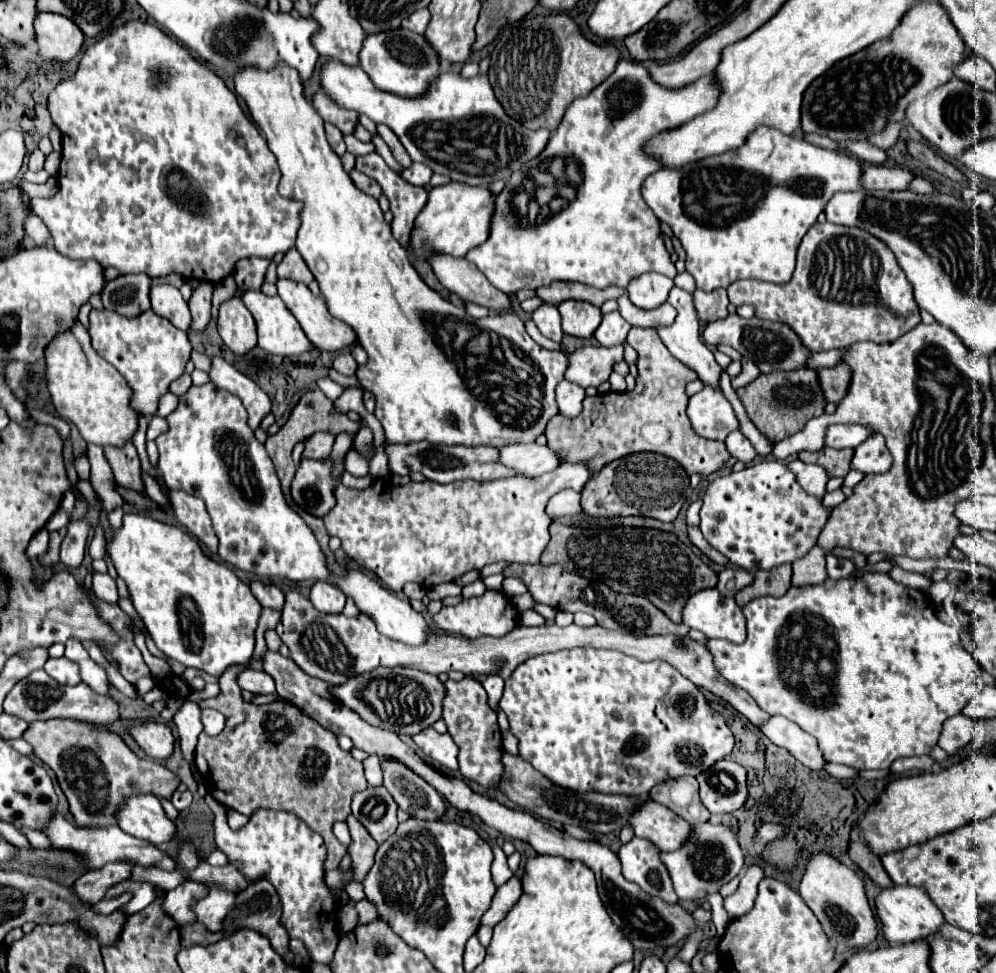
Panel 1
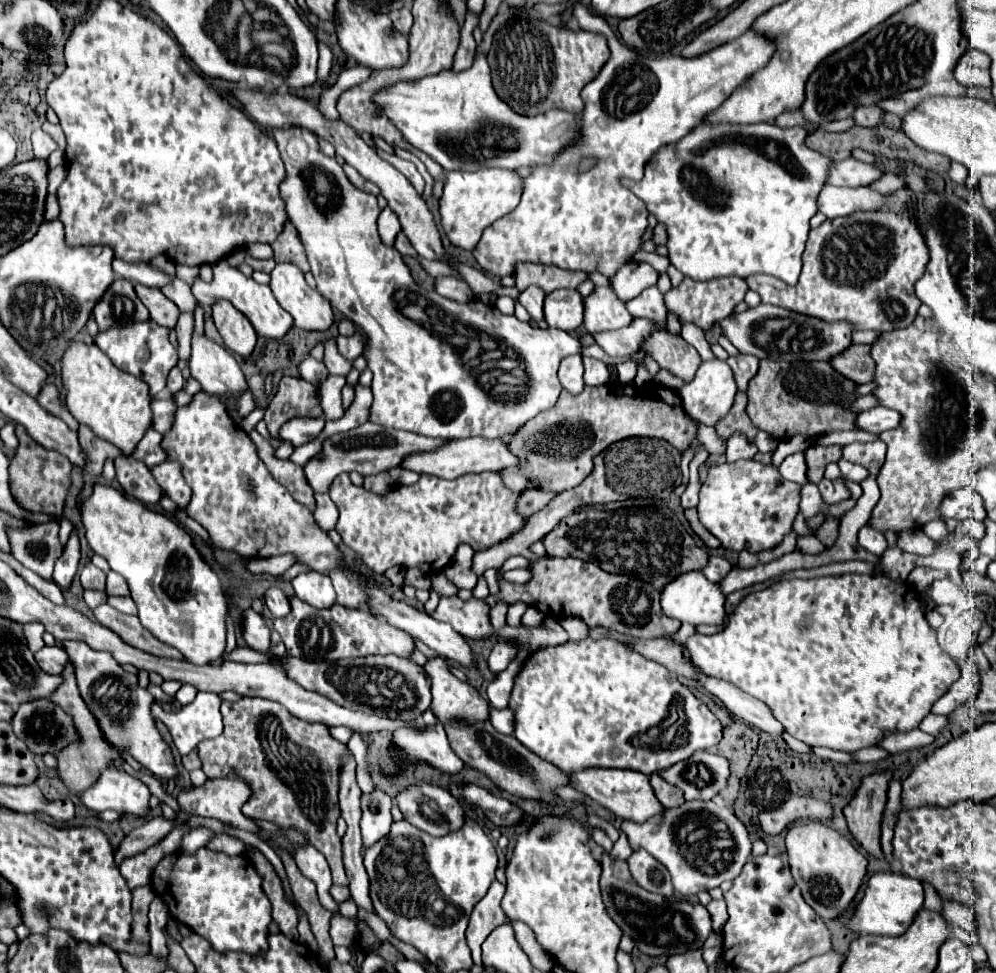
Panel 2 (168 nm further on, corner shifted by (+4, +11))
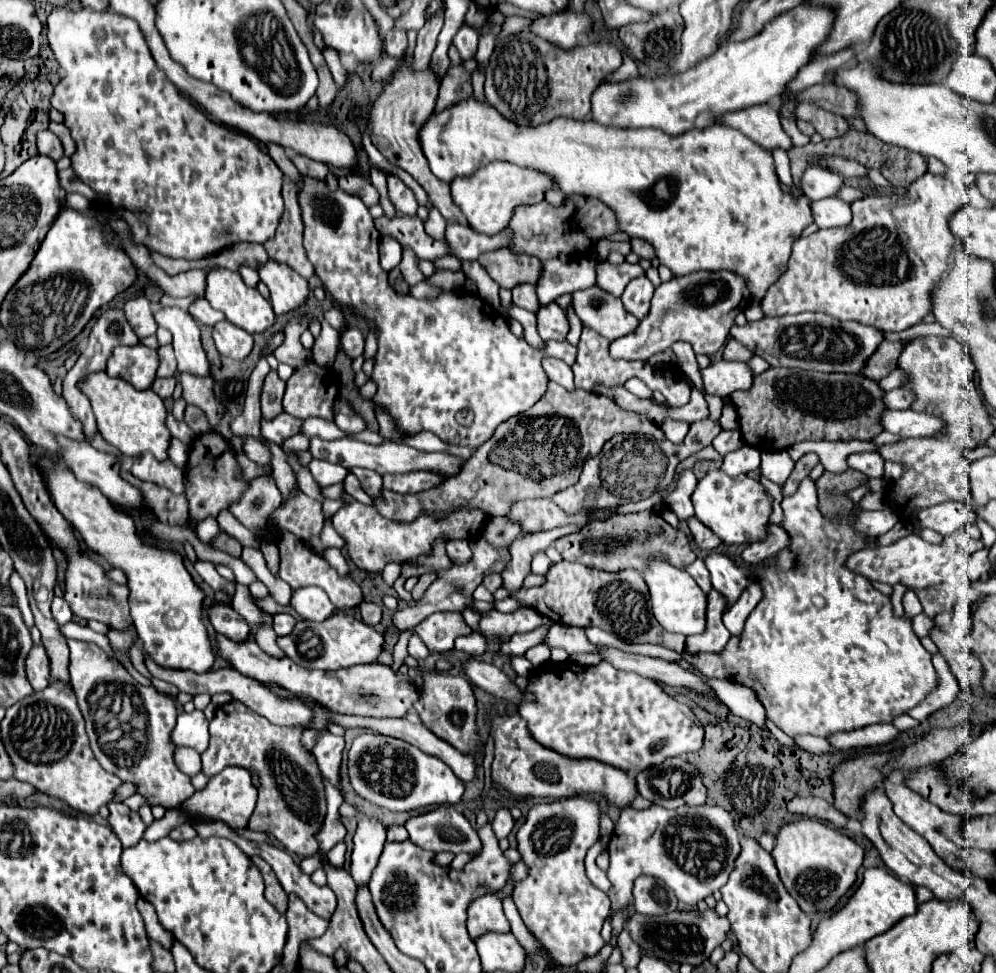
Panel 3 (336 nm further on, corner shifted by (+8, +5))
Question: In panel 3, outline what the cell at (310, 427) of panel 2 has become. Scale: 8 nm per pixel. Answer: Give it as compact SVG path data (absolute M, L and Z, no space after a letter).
M280 414L276 416L274 420L266 420L262 418L260 420L260 432L266 440L274 442L274 444L282 444L288 436L294 436L300 432L300 426L302 426L302 420L290 416L290 414Z

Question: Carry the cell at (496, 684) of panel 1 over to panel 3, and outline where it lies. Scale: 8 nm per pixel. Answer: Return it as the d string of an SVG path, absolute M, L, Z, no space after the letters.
M540 626L528 634L514 634L508 644L504 642L500 646L500 654L508 654L508 656L524 656L524 652L536 644L540 644L540 640L546 636L548 626Z

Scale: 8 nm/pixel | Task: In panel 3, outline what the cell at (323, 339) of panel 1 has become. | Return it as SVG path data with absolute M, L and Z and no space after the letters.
M268 260L258 268L258 274L270 290L270 304L276 314L298 308L308 296L308 282L286 264Z

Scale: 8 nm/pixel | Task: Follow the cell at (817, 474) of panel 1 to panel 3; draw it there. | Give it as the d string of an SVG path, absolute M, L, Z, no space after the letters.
M778 450L778 452L762 452L762 464L760 464L760 474L766 476L768 480L776 482L778 486L782 486L788 476L794 470L794 460L788 456L786 450Z

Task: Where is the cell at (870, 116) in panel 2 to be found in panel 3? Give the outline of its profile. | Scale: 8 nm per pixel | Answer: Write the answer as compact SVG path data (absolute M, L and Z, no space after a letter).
M806 102L798 104L796 110L794 110L794 116L796 116L796 120L810 122L820 136L828 134L828 136L822 136L822 138L834 138L834 134L842 136L848 130L848 124L842 116L824 112L822 108L818 108L814 104L806 104Z

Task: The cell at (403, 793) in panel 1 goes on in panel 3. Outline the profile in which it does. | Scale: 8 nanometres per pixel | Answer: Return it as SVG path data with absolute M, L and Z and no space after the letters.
M440 806L428 814L420 814L416 818L410 818L406 822L406 830L410 834L410 840L414 844L418 844L424 850L430 852L452 852L452 854L472 854L472 856L480 856L482 852L482 842L476 834L476 830L470 826L470 822L452 806Z

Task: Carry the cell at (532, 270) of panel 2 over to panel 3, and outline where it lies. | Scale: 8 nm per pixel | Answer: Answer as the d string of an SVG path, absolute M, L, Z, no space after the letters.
M500 248L480 254L478 262L500 288L512 290L516 284L536 284L540 276L540 260L526 254L516 254L510 248Z

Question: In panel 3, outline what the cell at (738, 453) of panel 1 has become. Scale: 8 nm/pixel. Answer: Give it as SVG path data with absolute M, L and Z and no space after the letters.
M744 444L740 450L730 452L724 456L724 464L722 464L722 472L726 472L728 476L740 476L740 474L748 474L758 470L760 466L760 450Z

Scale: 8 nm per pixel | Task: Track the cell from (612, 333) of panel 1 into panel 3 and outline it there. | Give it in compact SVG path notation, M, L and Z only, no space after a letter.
M590 286L572 294L574 310L580 316L582 324L596 330L600 336L608 340L622 338L636 330L638 318L626 312L620 298L610 296L610 292Z

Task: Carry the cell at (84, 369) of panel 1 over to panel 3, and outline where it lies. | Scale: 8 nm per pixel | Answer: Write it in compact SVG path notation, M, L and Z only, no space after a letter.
M106 372L90 374L88 380L82 384L82 390L90 398L98 430L124 456L138 456L142 452L152 452L156 460L168 460L172 434L166 426L168 408L158 394L154 394L150 388L136 390L130 382L122 378L110 378Z

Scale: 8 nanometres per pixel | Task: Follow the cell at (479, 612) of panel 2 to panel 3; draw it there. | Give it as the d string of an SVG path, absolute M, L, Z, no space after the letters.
M436 612L422 620L414 632L422 638L430 652L450 652L454 648L454 640L458 636L468 636L472 628L464 622L460 612Z

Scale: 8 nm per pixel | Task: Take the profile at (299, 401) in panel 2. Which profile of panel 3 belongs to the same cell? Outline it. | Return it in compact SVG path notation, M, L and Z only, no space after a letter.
M270 370L266 380L264 380L262 392L260 392L260 404L262 404L262 416L264 418L270 420L282 412L284 388L286 388L286 382L278 378L276 370Z

